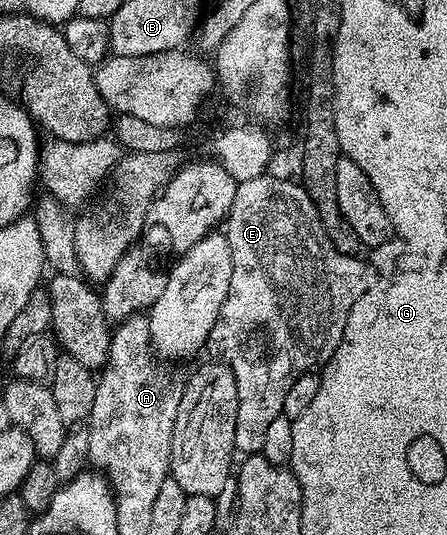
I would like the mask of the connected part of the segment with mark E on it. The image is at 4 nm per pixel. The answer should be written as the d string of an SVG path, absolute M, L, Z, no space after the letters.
M264 174L257 178L240 180L237 183L237 194L233 198L233 206L229 210L225 221L225 231L229 250L231 251L231 261L233 262L233 274L229 278L229 294L221 306L221 314L213 326L205 345L206 351L211 351L216 361L225 362L233 370L233 378L237 378L237 430L235 431L235 446L243 454L262 453L262 442L268 431L269 425L278 416L283 415L283 405L285 394L289 391L289 386L297 377L303 376L306 372L315 372L322 369L324 364L329 362L332 352L337 350L337 346L343 341L342 331L331 320L319 320L315 324L314 316L339 316L342 317L349 310L353 310L353 302L361 298L363 291L369 284L359 284L359 282L369 282L369 272L365 265L359 261L358 255L350 256L335 248L335 243L331 240L328 229L323 227L319 211L315 209L315 203L309 198L309 194L303 188L302 183L291 180L282 180L279 176Z

